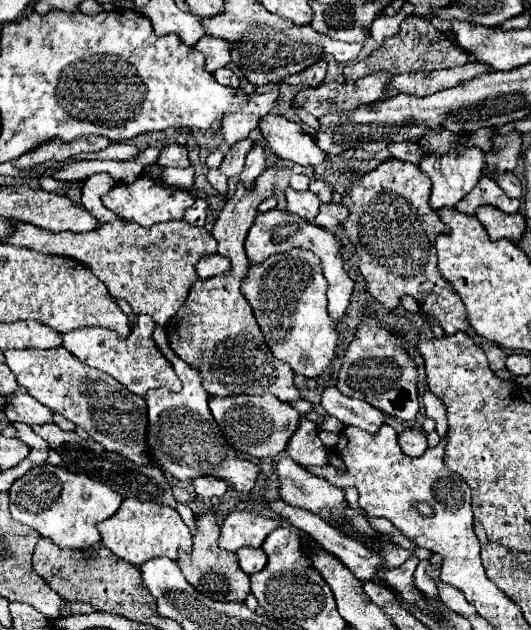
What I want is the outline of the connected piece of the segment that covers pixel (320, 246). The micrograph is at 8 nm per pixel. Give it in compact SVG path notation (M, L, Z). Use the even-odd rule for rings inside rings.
M267 210L267 212L259 212L255 216L255 222L245 238L245 252L247 252L247 258L251 262L263 262L267 256L271 254L279 254L279 252L289 252L291 248L305 248L305 250L311 250L315 252L319 258L321 258L321 264L323 264L323 274L329 282L329 312L331 312L331 318L339 324L341 322L341 316L345 314L345 308L349 306L349 298L351 298L351 292L353 292L353 280L349 278L349 274L345 272L343 268L343 242L333 236L329 230L309 222L309 220L303 220L295 214L289 214L285 210Z

